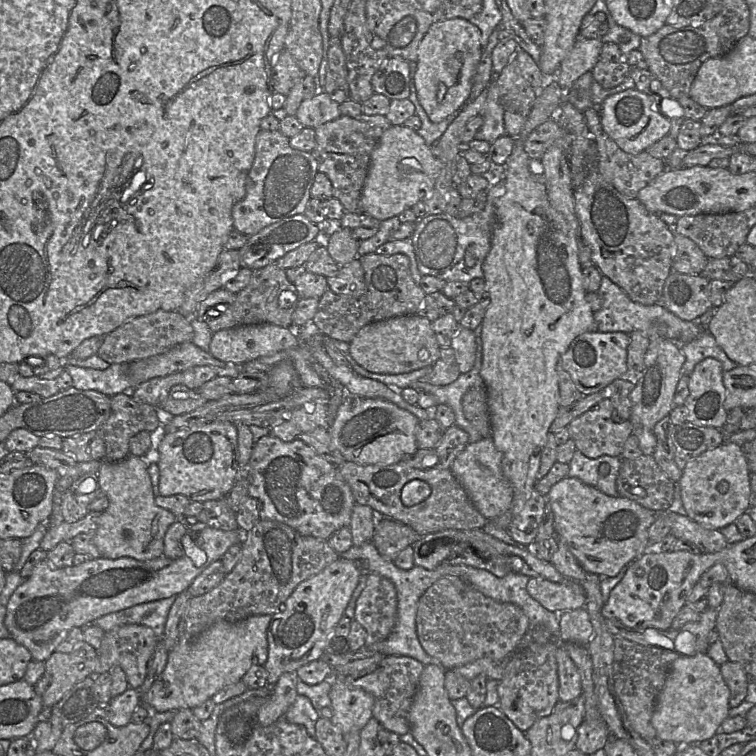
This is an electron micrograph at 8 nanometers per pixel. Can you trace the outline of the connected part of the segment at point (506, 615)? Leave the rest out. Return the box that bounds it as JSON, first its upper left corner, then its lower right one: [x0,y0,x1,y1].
[416,575,529,670]

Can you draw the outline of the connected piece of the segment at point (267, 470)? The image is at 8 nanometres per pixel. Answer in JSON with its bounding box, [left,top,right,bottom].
[247,434,357,540]

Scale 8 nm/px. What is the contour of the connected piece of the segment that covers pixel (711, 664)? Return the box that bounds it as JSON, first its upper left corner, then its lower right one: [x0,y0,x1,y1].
[651,653,730,746]

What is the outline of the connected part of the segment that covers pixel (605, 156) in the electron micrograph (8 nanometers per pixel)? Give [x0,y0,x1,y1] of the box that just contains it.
[584,107,665,198]

